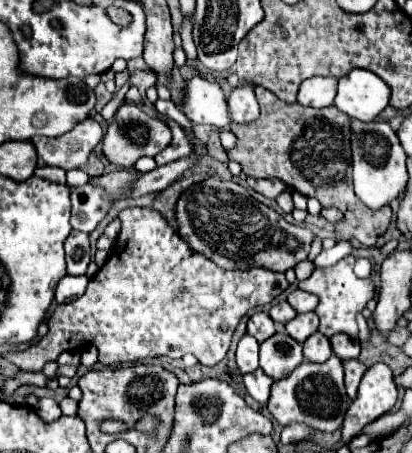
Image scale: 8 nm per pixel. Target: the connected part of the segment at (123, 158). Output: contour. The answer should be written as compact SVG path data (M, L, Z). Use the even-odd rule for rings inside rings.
M121 104L115 114L115 122L111 122L105 132L103 152L113 164L117 164L121 168L131 168L137 158L157 156L165 146L169 146L169 142L171 142L171 130L163 120L151 118L135 104ZM141 126L143 126L143 132L139 132Z

